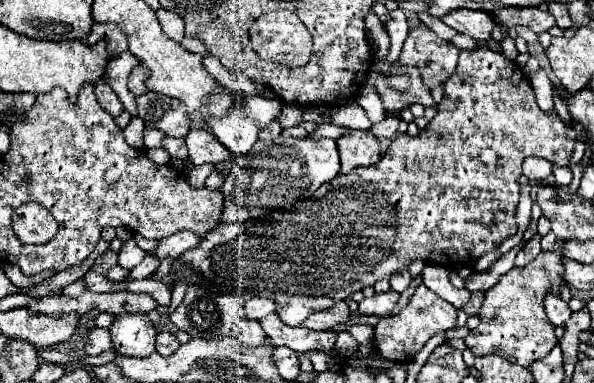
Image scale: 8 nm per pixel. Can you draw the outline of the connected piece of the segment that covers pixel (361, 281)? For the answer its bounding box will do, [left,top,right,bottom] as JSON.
[182,48,576,326]

